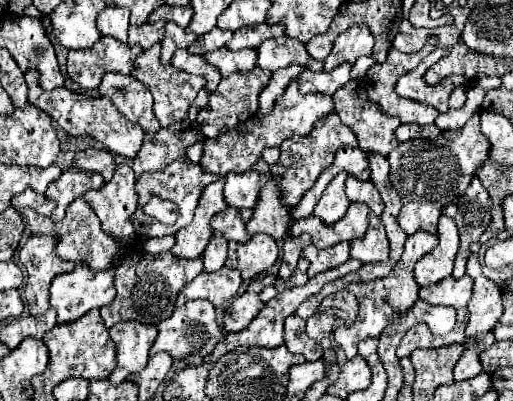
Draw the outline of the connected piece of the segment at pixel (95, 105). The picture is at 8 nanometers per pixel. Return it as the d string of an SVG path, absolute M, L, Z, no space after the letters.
M26 69L26 83L28 83L28 103L32 103L34 107L42 109L44 113L48 113L66 133L74 135L74 137L82 137L84 133L88 133L90 137L94 137L104 149L108 149L110 153L122 155L132 159L144 139L144 133L138 125L128 123L120 111L112 105L112 101L108 97L86 97L82 93L70 91L68 87L58 87L52 91L42 89L42 85L38 85L38 73L36 69Z

